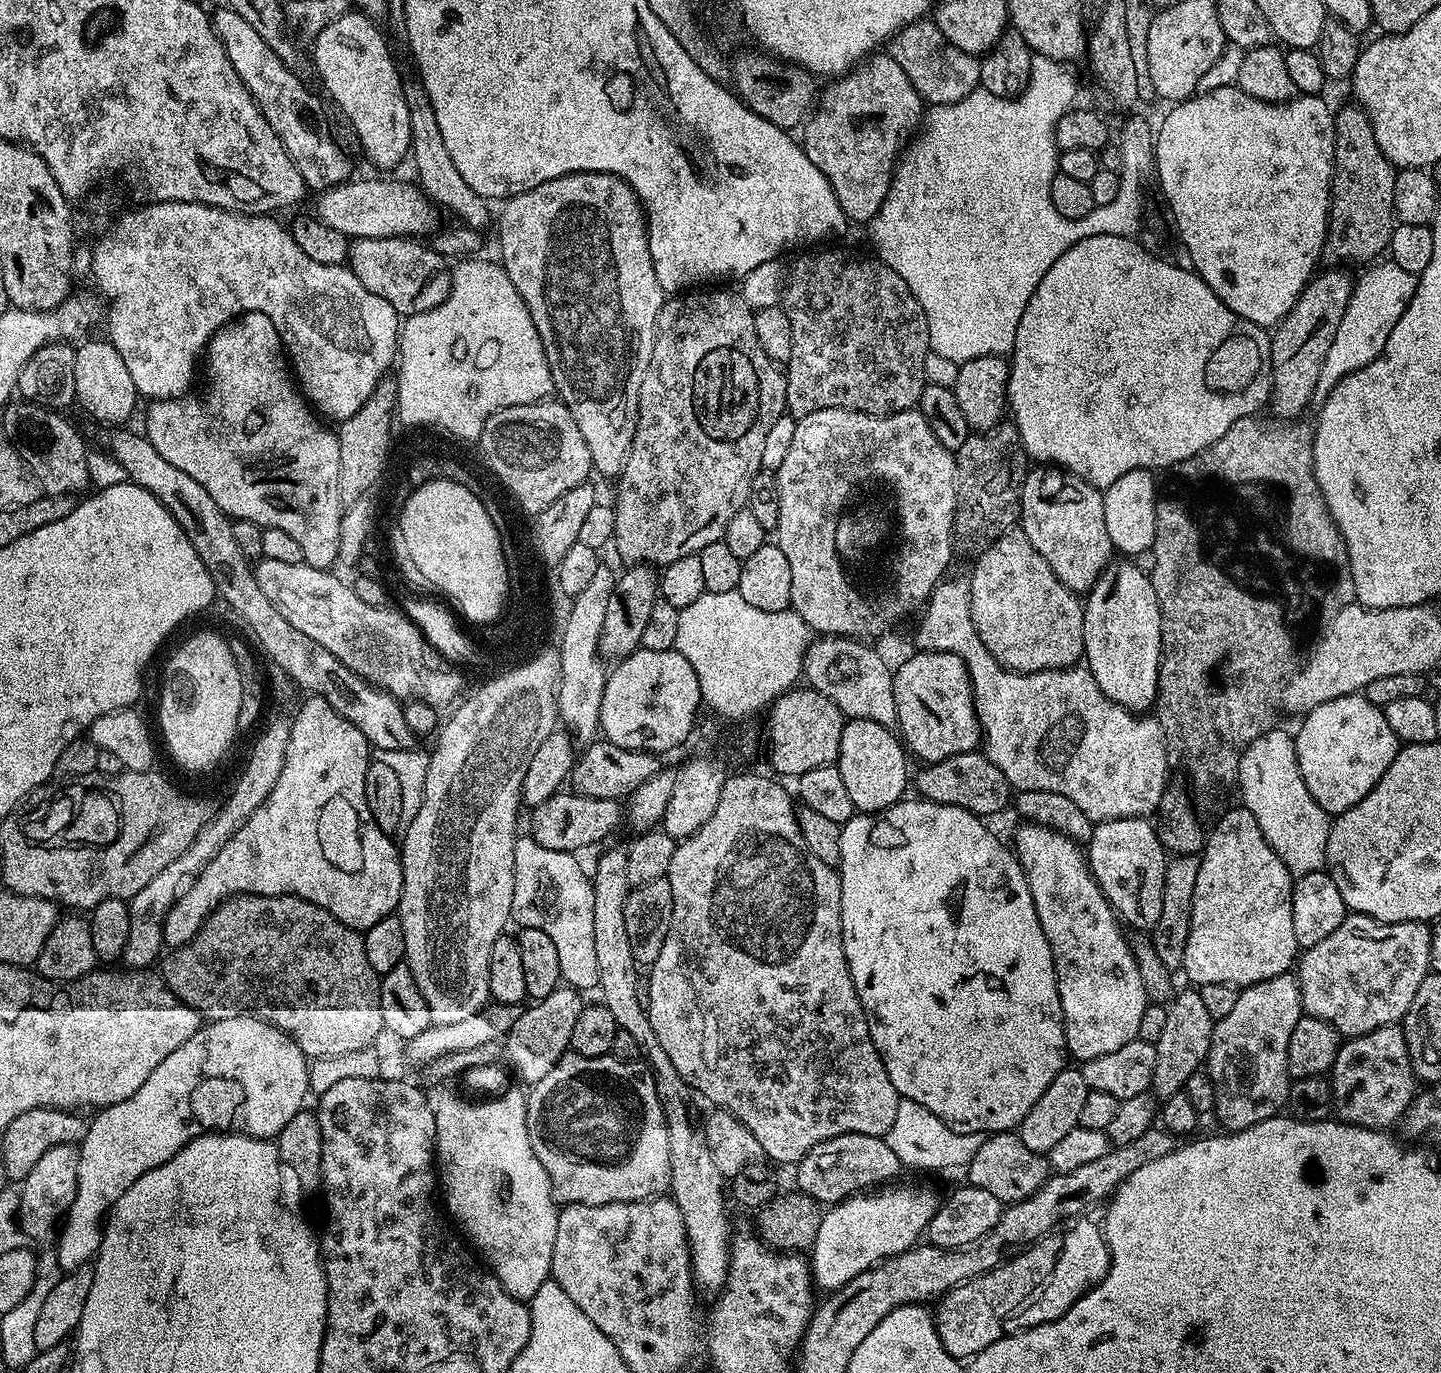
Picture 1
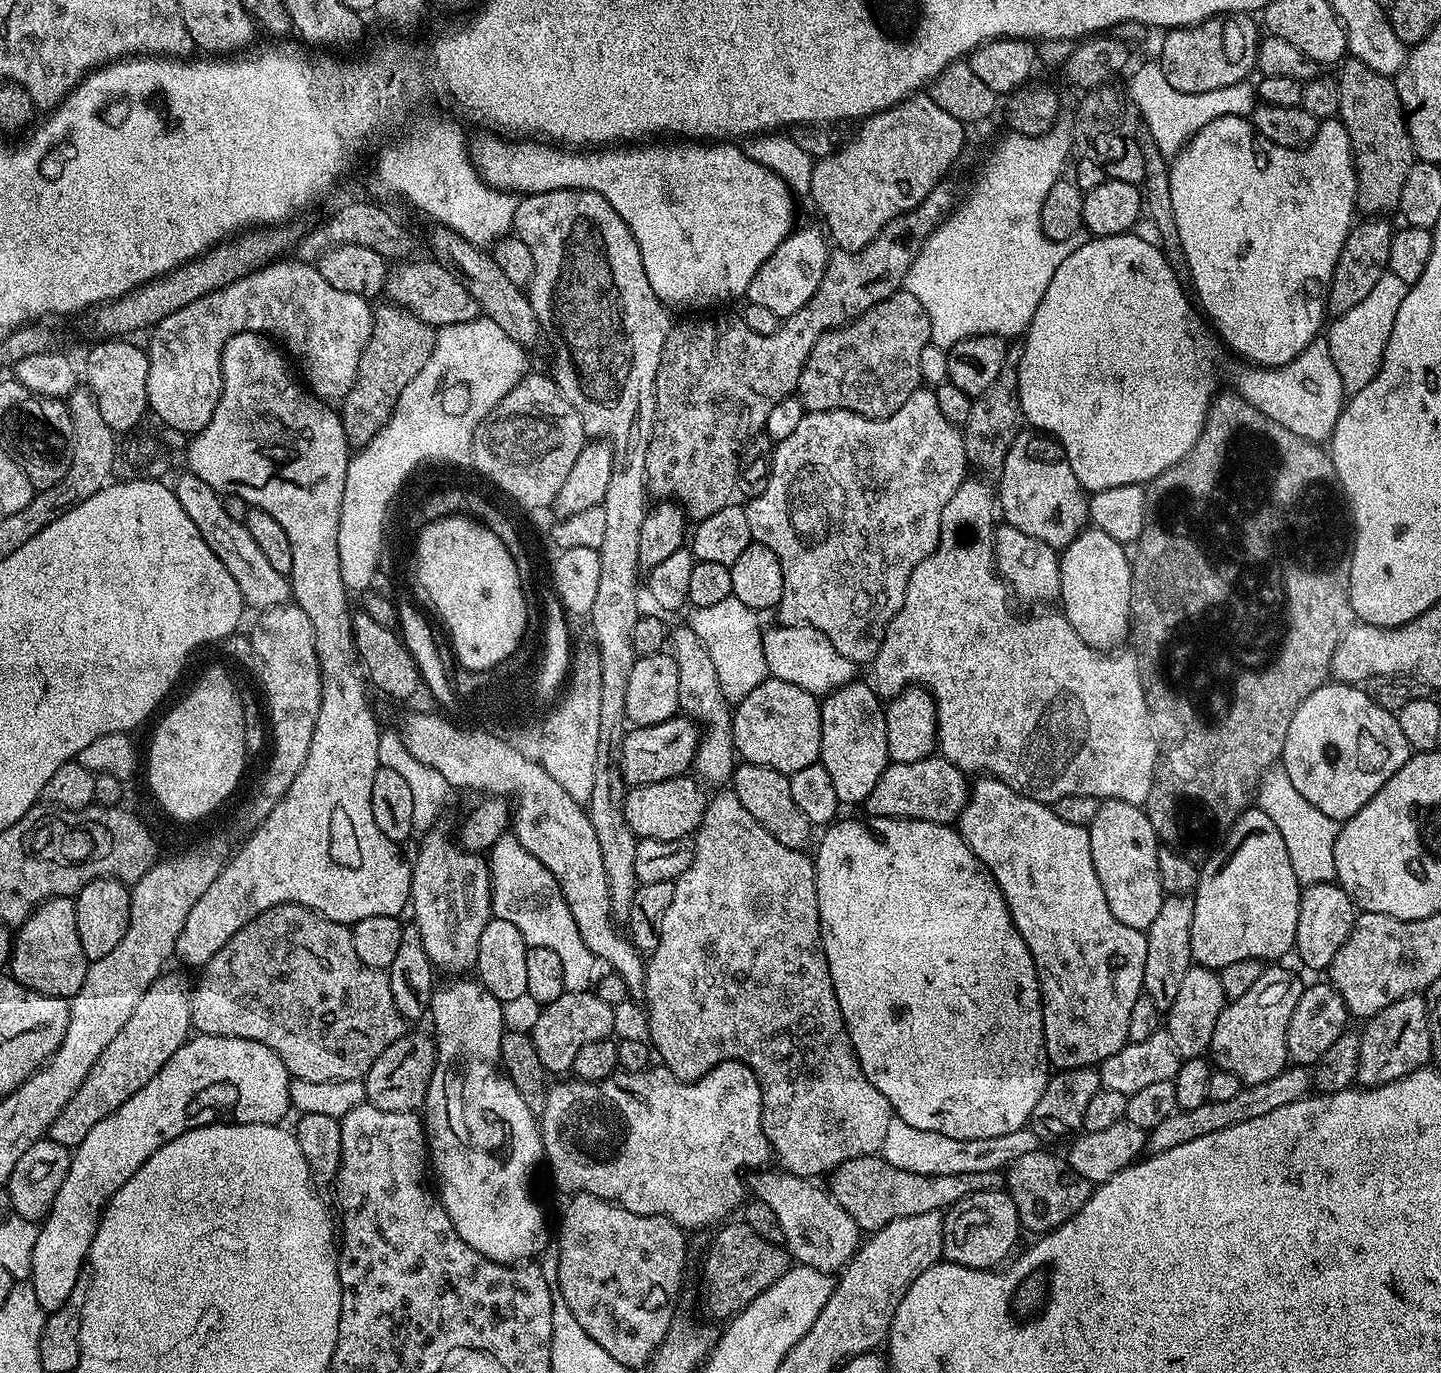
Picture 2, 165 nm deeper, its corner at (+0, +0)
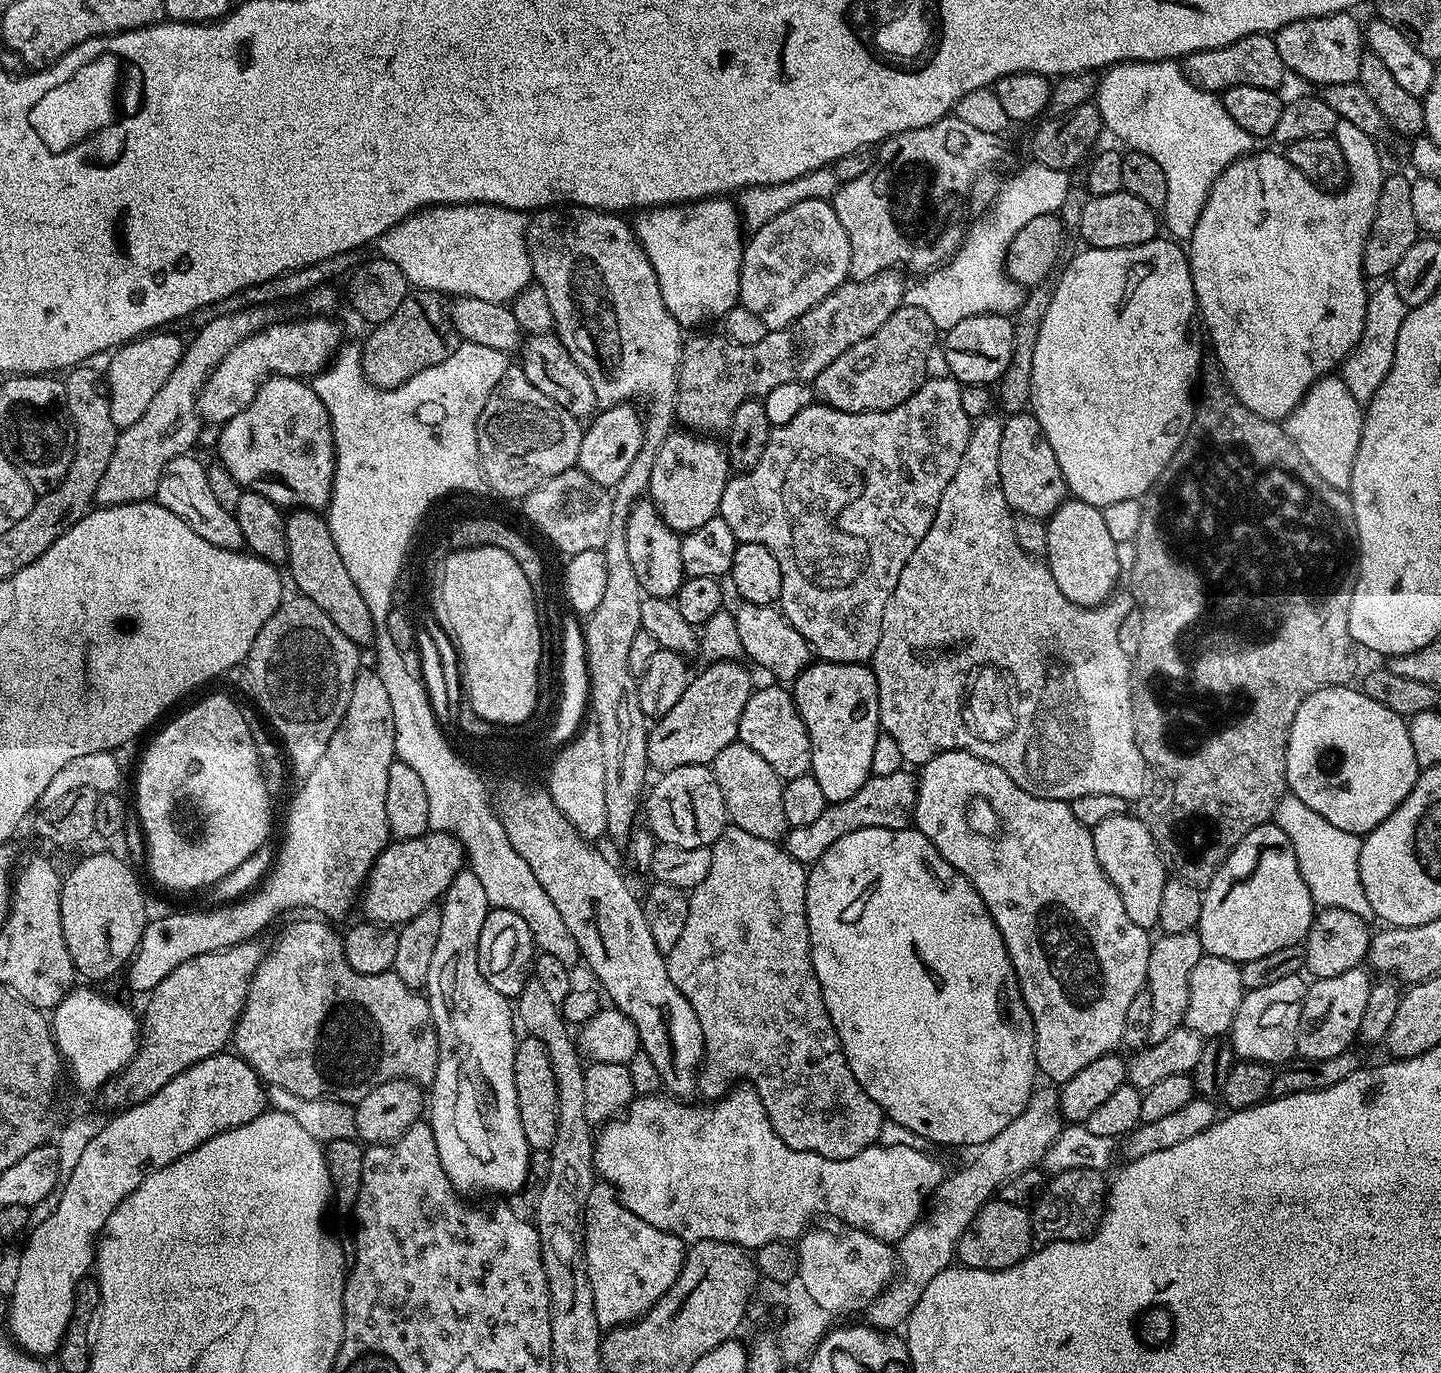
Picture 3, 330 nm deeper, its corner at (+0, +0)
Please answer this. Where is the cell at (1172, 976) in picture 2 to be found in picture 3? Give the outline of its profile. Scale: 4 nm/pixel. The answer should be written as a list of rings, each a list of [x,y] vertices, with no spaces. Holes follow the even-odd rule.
[[[1195,931],[1158,935],[1152,940],[1150,962],[1148,963],[1148,983],[1146,990],[1150,994],[1150,1003],[1154,1006],[1154,1015],[1150,1018],[1151,1043],[1162,1042],[1169,1034],[1174,1034],[1184,1024],[1186,1006],[1190,1002],[1190,970],[1194,970],[1198,958],[1205,955],[1200,937]]]

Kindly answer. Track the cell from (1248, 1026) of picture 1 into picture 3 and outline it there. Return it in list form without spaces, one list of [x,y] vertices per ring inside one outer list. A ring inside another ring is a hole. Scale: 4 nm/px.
[[[1300,974],[1278,978],[1270,986],[1247,989],[1230,1029],[1231,1051],[1242,1060],[1256,1060],[1269,1066],[1287,1065],[1297,1055],[1298,1018],[1307,992],[1308,984]]]

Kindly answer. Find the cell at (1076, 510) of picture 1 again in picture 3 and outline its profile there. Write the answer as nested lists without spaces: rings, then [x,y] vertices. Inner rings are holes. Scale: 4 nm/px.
[[[1028,410],[1011,413],[1004,420],[998,474],[1008,507],[1021,516],[1050,517],[1070,496],[1062,466],[1058,466],[1058,458],[1054,458],[1054,450],[1045,438],[1038,418]]]

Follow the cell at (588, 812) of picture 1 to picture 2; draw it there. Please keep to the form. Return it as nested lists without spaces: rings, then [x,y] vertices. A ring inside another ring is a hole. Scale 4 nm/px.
[[[688,774],[675,776],[662,782],[650,782],[629,787],[624,797],[626,822],[630,822],[632,833],[638,838],[682,840],[691,837],[699,828],[704,812],[708,808],[709,797],[704,796],[703,790],[705,791]]]

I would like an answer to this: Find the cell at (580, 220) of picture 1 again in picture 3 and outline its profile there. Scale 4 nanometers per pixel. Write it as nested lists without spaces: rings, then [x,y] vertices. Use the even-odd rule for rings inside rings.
[[[577,204],[568,207],[553,206],[550,208],[539,209],[528,221],[528,233],[526,234],[526,242],[528,243],[528,256],[532,260],[532,274],[535,283],[542,286],[542,290],[546,294],[546,299],[550,301],[550,314],[554,314],[554,332],[559,336],[560,341],[566,346],[566,350],[570,354],[570,358],[574,358],[574,362],[578,362],[578,366],[582,366],[582,370],[586,370],[586,378],[590,378],[590,386],[594,386],[594,394],[597,401],[601,405],[607,406],[609,404],[626,404],[629,402],[641,402],[640,400],[649,400],[648,412],[646,408],[646,419],[644,421],[644,441],[642,448],[638,450],[638,458],[634,458],[634,462],[630,466],[630,470],[626,470],[626,474],[622,478],[622,482],[618,482],[612,492],[612,517],[610,518],[610,538],[606,538],[606,546],[602,549],[604,557],[606,558],[606,590],[602,594],[602,602],[598,602],[598,606],[592,613],[587,616],[583,621],[582,629],[585,640],[585,654],[586,662],[588,663],[589,674],[589,701],[590,712],[594,717],[594,723],[598,726],[598,734],[602,738],[602,751],[604,768],[606,770],[606,836],[607,839],[620,840],[620,842],[627,841],[628,837],[632,835],[634,829],[637,827],[636,812],[641,811],[642,808],[642,793],[645,791],[646,783],[644,779],[647,778],[648,772],[650,773],[650,765],[648,762],[648,733],[650,731],[650,717],[642,710],[642,702],[638,702],[638,677],[630,670],[630,662],[628,656],[630,651],[630,641],[634,639],[634,634],[642,631],[640,626],[642,593],[640,591],[640,583],[638,577],[634,575],[634,566],[630,563],[630,553],[626,547],[626,530],[624,527],[628,525],[628,515],[630,510],[635,504],[648,491],[648,483],[650,482],[650,474],[654,470],[654,458],[658,458],[658,450],[662,450],[662,446],[666,442],[666,438],[672,435],[674,425],[677,423],[676,419],[676,367],[680,364],[680,353],[682,351],[682,339],[680,340],[680,332],[682,326],[674,318],[674,314],[670,314],[670,310],[666,310],[666,302],[662,302],[662,290],[658,290],[658,278],[654,274],[654,266],[650,266],[650,258],[646,258],[646,254],[642,250],[640,240],[636,237],[633,225],[624,221],[623,215],[615,212],[600,212],[596,208],[583,208]]]

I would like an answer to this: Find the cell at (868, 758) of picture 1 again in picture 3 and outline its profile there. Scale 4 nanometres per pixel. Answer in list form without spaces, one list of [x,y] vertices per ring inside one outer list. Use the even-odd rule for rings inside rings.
[[[813,662],[801,670],[790,688],[796,709],[810,734],[812,747],[812,771],[810,775],[822,786],[829,804],[837,804],[854,794],[872,775],[870,761],[874,755],[876,740],[882,734],[880,711],[878,710],[878,686],[871,667],[864,664],[833,664]]]

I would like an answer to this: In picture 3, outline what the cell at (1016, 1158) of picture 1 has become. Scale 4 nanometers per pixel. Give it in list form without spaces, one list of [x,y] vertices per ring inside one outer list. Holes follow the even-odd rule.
[[[1066,1170],[1055,1173],[1045,1183],[1044,1191],[1036,1197],[1034,1207],[1031,1209],[1032,1230],[1041,1241],[1049,1240],[1082,1240],[1096,1231],[1096,1225],[1104,1214],[1106,1207],[1106,1180],[1099,1172],[1094,1170]]]

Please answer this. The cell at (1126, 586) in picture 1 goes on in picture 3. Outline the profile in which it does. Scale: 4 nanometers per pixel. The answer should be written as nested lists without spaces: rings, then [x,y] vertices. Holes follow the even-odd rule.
[[[1075,498],[1064,501],[1064,505],[1054,515],[1047,517],[1048,537],[1046,538],[1046,563],[1054,582],[1058,582],[1058,590],[1070,598],[1070,602],[1080,604],[1084,608],[1095,608],[1103,604],[1109,596],[1117,591],[1116,579],[1122,576],[1118,562],[1118,550],[1114,538],[1106,530],[1106,522],[1102,519],[1101,509]]]

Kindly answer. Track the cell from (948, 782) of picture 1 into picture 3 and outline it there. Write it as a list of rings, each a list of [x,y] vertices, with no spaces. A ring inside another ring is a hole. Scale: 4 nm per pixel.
[[[901,770],[885,776],[869,776],[868,781],[860,787],[858,794],[846,798],[837,804],[829,804],[826,810],[810,826],[789,828],[782,841],[782,847],[794,857],[799,864],[811,866],[838,838],[854,830],[867,828],[906,828],[913,823],[916,814],[917,777]]]

